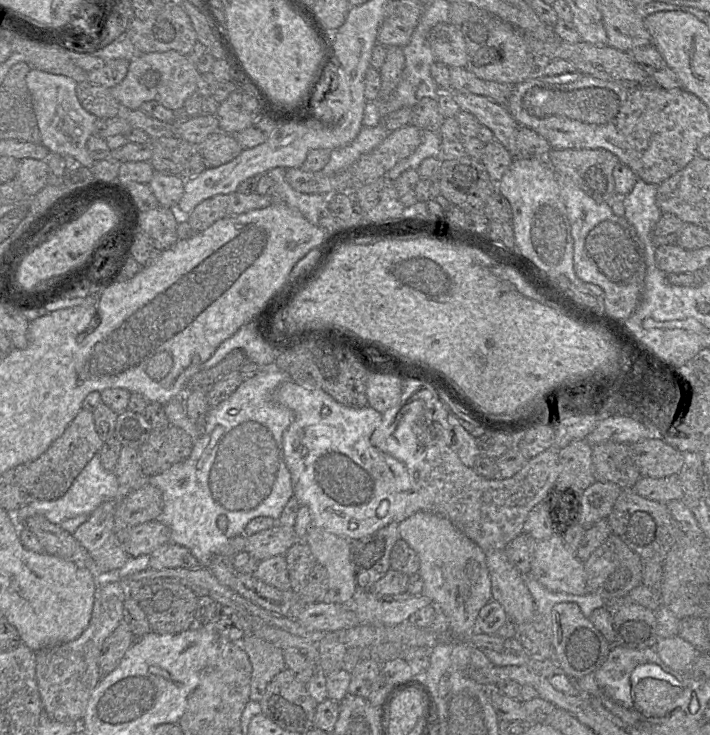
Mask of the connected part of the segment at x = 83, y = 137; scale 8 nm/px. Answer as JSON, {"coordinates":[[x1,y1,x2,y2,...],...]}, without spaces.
{"coordinates":[[31,68,26,76,42,144,51,154,71,155,77,162,92,168,95,160,87,150,87,141,94,133,94,123,98,117,88,112,80,103,76,87,77,82,65,75,56,75]]}

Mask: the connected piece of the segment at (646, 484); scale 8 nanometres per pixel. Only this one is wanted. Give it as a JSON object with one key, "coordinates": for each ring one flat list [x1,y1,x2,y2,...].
{"coordinates":[[670,475,664,478,642,476,632,489,643,498,662,503,682,500,683,498,678,475]]}

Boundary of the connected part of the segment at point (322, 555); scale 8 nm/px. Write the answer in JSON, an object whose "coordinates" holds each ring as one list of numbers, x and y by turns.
{"coordinates":[[315,525,310,526,304,540,316,562,327,571,326,601,350,604,358,593,354,568,350,560,350,541,353,540,339,537]]}

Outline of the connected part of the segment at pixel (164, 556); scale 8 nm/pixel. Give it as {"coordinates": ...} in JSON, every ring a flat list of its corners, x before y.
{"coordinates":[[169,542,150,555,149,568,162,570,167,568,194,569,199,567,198,560,191,551,179,544]]}

